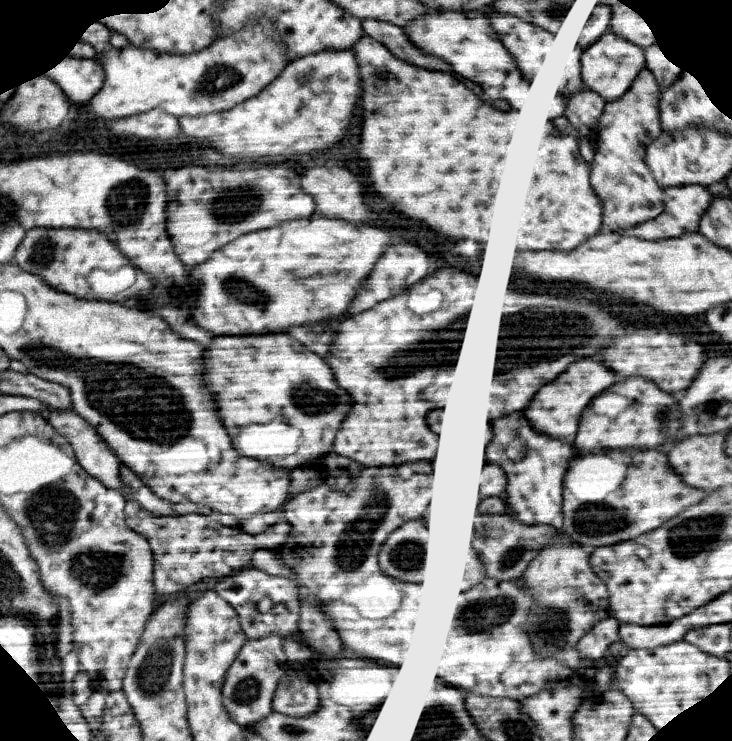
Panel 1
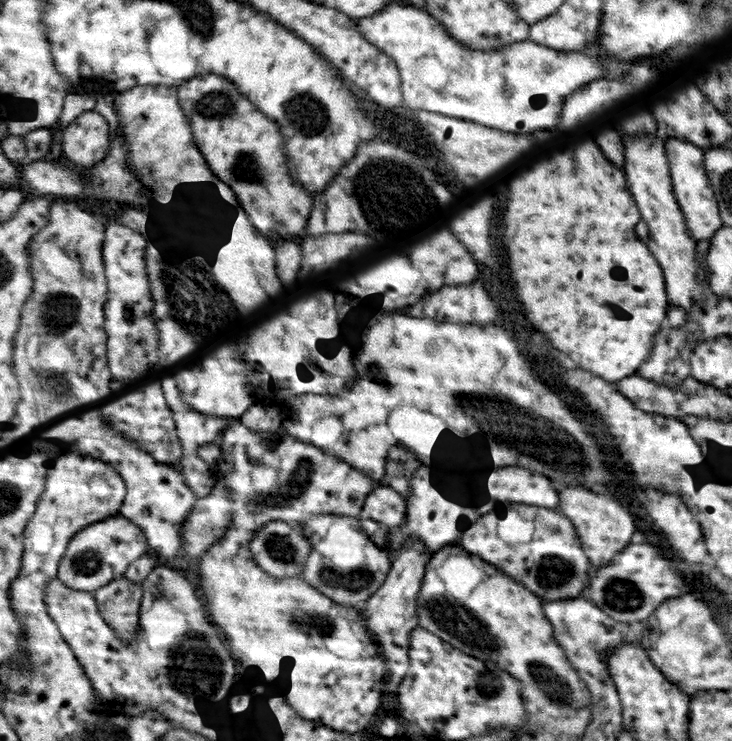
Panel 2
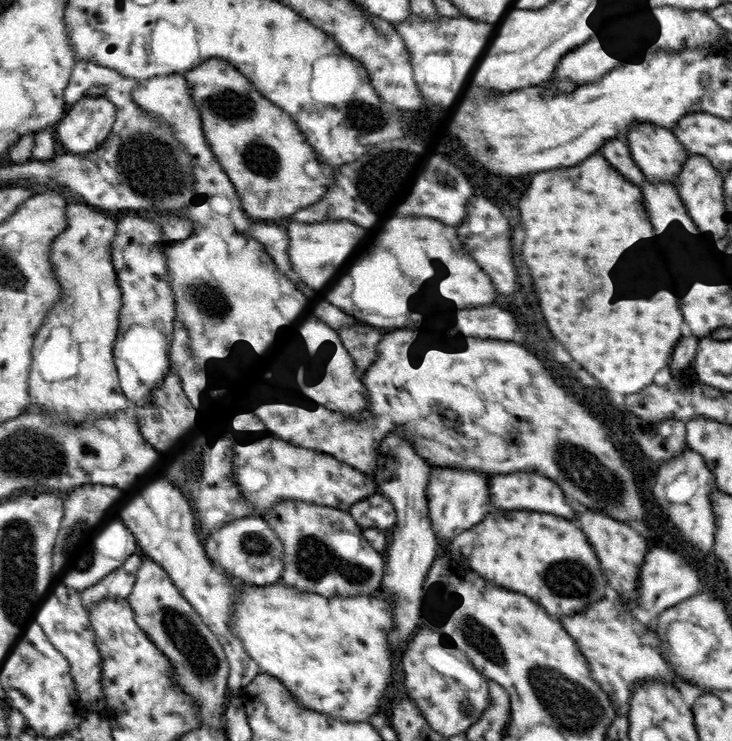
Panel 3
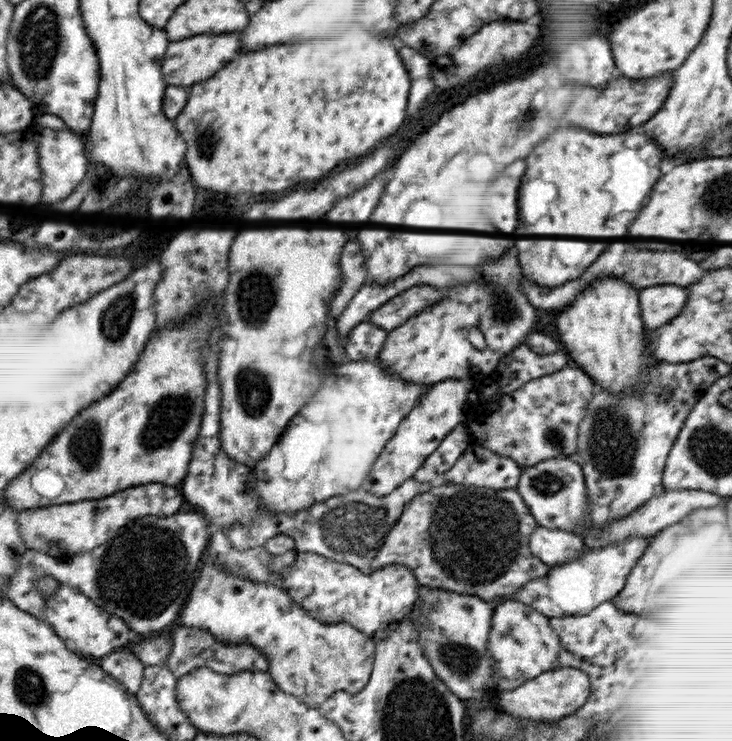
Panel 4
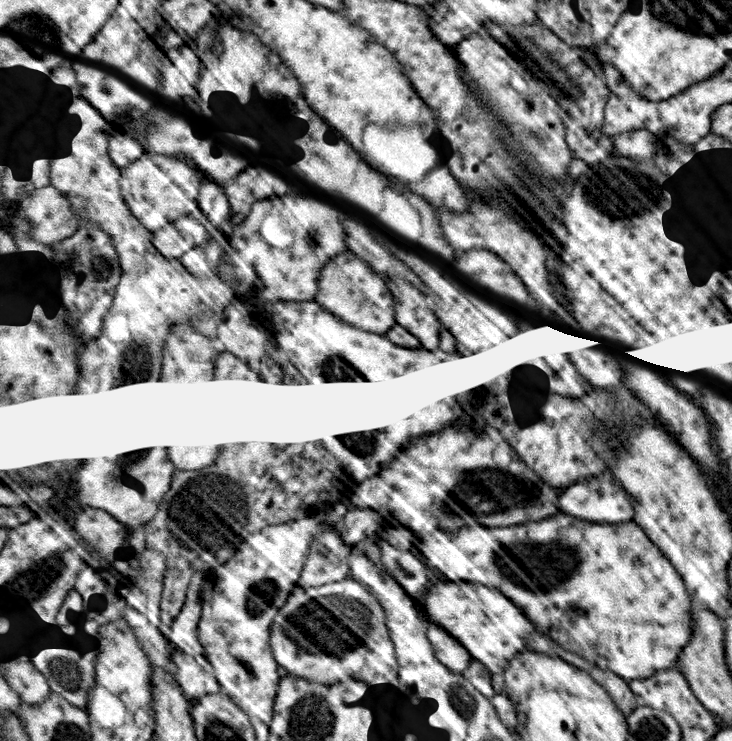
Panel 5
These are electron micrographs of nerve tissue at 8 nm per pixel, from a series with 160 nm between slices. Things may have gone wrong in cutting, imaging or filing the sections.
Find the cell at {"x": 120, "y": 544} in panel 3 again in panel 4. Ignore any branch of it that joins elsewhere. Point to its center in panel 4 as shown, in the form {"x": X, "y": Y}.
{"x": 522, "y": 642}

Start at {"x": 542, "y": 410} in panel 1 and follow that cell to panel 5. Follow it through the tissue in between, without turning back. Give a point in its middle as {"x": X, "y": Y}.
{"x": 594, "y": 500}

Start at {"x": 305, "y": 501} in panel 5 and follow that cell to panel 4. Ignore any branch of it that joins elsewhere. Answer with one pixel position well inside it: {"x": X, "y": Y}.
{"x": 468, "y": 538}

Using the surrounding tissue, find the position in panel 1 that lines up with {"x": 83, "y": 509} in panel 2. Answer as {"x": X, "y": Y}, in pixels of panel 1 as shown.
{"x": 216, "y": 652}

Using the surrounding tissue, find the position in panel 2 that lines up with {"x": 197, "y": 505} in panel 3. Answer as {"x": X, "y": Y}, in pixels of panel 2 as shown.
{"x": 209, "y": 507}

